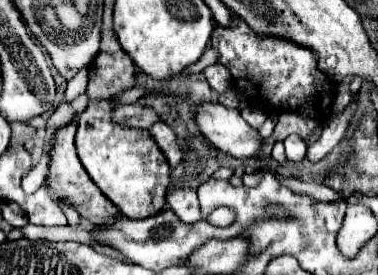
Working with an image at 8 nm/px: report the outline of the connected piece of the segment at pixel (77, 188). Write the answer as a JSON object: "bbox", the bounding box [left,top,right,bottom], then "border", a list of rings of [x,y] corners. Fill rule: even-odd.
{"bbox":[47,120,123,228],"border":[[[71,120],[69,124],[61,126],[55,132],[53,138],[53,148],[51,148],[51,160],[49,160],[49,170],[47,170],[47,186],[51,190],[55,190],[57,200],[67,200],[71,206],[77,208],[79,216],[83,220],[89,220],[95,228],[99,226],[109,226],[117,220],[123,218],[123,214],[115,208],[115,204],[111,204],[109,198],[105,198],[105,194],[95,186],[95,182],[89,178],[87,170],[83,168],[77,152],[75,152],[75,132],[77,132],[77,120]]]}

